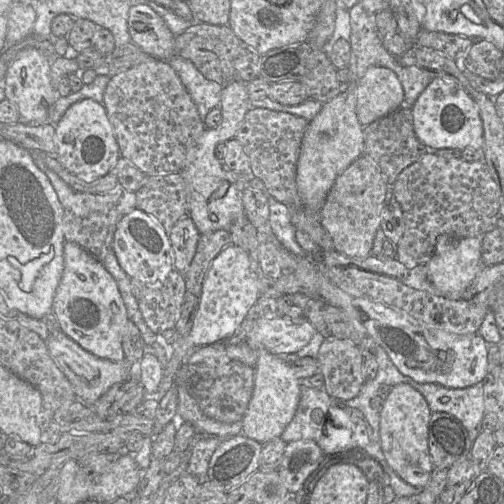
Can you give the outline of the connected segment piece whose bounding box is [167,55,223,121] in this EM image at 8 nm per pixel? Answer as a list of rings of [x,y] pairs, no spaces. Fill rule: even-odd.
[[[175,55],[167,61],[179,76],[204,121],[207,113],[219,106],[223,85],[209,80],[189,60]]]

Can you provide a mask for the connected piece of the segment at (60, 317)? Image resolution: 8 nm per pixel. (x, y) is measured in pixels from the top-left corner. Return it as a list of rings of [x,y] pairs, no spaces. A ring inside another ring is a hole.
[[[65,241],[64,270],[54,295],[53,312],[60,330],[91,354],[123,361],[122,337],[129,316],[118,285],[102,262],[79,245]]]

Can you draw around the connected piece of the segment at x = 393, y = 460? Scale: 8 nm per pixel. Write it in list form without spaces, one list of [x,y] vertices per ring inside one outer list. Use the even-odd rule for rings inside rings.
[[[398,384],[388,393],[380,412],[380,446],[389,467],[404,482],[425,489],[434,469],[428,448],[431,411],[424,397],[409,384]]]

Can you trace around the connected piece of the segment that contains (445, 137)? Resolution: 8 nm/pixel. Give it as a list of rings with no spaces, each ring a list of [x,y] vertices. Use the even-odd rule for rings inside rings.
[[[433,78],[412,107],[414,131],[428,150],[454,148],[483,149],[484,129],[475,100],[452,80]]]

